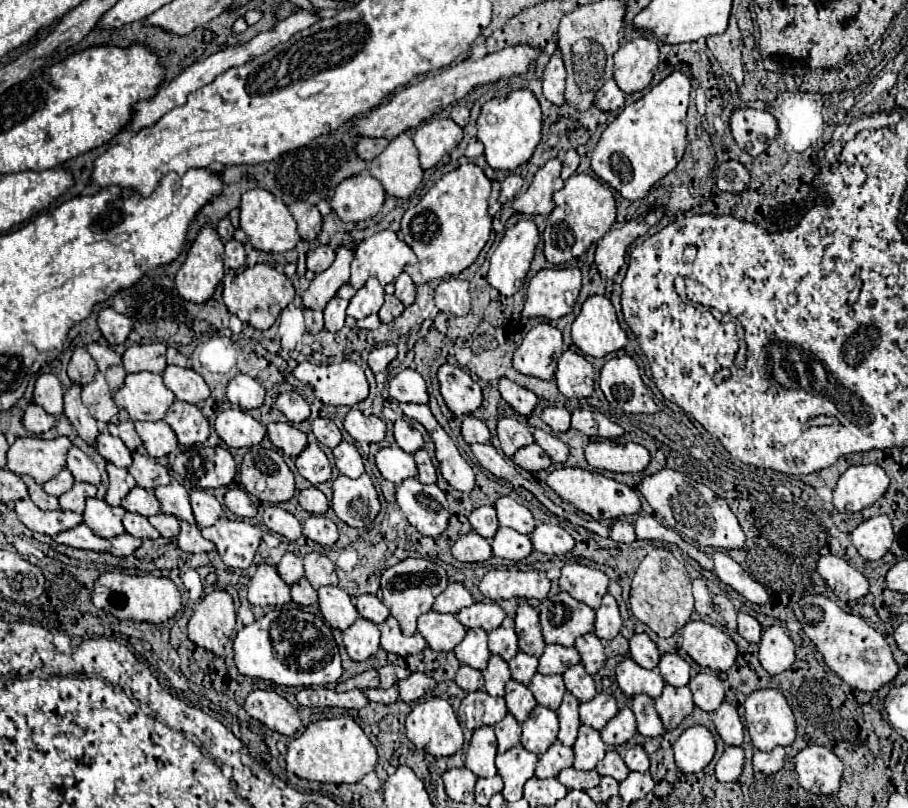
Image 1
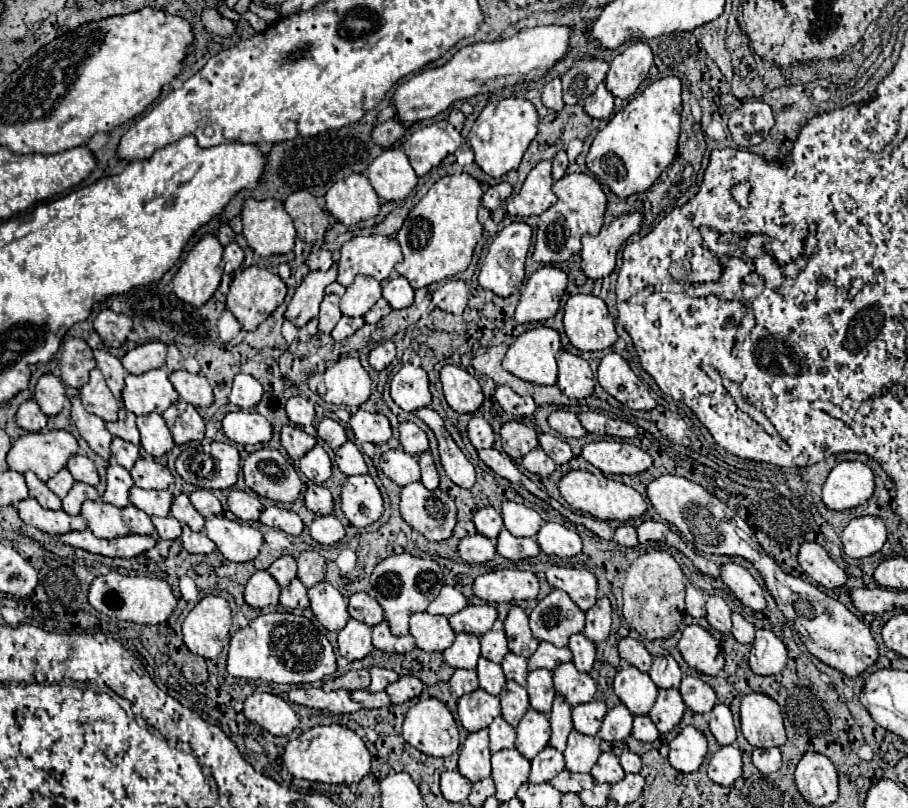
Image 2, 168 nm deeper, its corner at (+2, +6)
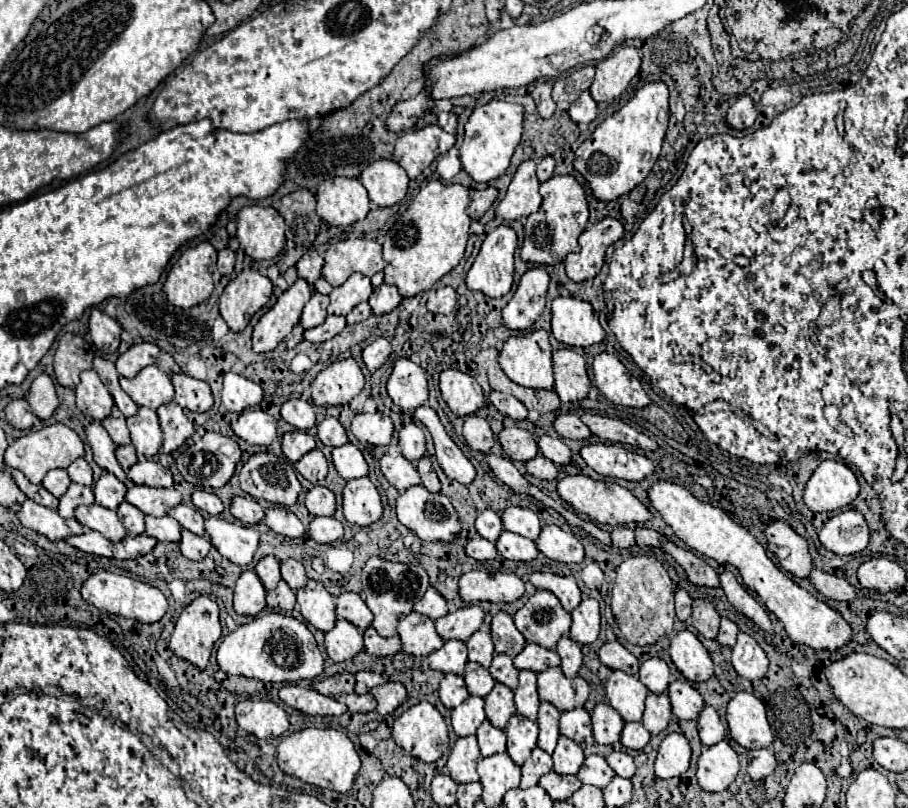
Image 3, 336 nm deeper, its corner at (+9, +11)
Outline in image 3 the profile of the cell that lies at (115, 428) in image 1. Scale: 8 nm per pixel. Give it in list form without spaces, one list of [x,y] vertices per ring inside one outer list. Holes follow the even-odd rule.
[[[113,413],[113,415],[109,415],[107,419],[103,419],[101,423],[103,423],[103,427],[107,429],[107,433],[111,435],[111,439],[113,439],[115,445],[127,445],[127,443],[131,443],[131,441],[129,441],[127,421],[125,421],[123,415]]]

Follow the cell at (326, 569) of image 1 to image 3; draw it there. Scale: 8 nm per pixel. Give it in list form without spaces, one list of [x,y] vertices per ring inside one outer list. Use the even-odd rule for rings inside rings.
[[[287,559],[281,563],[281,577],[287,581],[287,585],[297,591],[301,587],[305,587],[307,583],[307,575],[305,575],[305,567],[299,559]]]

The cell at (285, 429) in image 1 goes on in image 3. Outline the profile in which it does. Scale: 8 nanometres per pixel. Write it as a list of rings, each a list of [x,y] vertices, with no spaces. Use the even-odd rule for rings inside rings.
[[[291,431],[291,433],[285,433],[283,439],[281,439],[281,449],[283,449],[285,457],[291,463],[295,463],[305,453],[309,453],[311,449],[315,449],[315,437],[309,435],[307,431]]]

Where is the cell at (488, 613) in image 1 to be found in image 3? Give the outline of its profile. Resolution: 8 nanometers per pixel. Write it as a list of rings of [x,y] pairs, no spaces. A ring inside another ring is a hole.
[[[467,605],[463,609],[455,609],[435,621],[437,633],[445,641],[449,641],[449,639],[467,641],[481,627],[483,617],[485,617],[485,613],[479,605]]]

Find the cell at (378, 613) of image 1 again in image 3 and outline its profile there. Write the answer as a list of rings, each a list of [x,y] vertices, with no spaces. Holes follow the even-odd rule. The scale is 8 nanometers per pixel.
[[[351,591],[337,597],[337,615],[353,623],[359,631],[365,631],[373,621],[373,613],[369,611],[367,603],[361,599],[359,593]]]

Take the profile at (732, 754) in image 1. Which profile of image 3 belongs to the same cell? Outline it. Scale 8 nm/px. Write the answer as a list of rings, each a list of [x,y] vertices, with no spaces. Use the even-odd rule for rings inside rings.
[[[727,741],[703,747],[699,757],[697,781],[705,791],[723,791],[739,773],[739,759]]]

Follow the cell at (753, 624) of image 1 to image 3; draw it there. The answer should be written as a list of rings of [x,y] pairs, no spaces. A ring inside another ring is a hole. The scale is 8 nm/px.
[[[723,617],[721,619],[721,627],[719,627],[719,635],[717,635],[717,641],[725,647],[733,647],[733,643],[737,641],[737,625],[729,619],[729,617]]]

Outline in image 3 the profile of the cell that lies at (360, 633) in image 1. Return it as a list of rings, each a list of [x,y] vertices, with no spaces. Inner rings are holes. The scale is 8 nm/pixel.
[[[337,619],[335,627],[325,633],[325,649],[329,659],[335,663],[353,659],[359,651],[363,651],[363,635],[353,623],[345,619]]]

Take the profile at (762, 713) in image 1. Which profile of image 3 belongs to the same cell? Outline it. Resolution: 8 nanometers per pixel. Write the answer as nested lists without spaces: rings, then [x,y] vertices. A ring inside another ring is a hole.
[[[739,691],[727,705],[727,723],[731,737],[745,749],[769,747],[773,731],[767,723],[765,705],[749,691]]]

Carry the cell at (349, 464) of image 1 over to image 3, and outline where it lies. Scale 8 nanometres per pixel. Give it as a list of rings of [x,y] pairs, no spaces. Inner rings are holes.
[[[353,443],[335,447],[331,451],[331,461],[343,479],[355,479],[367,475],[367,463],[363,459],[363,453]]]

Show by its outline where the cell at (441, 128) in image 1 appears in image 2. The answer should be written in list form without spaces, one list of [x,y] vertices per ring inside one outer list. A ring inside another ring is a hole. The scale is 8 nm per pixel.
[[[442,120],[408,134],[402,142],[402,148],[416,176],[424,176],[434,166],[438,166],[450,152],[456,152],[462,140],[464,138],[460,136],[460,132],[452,128],[448,120]]]

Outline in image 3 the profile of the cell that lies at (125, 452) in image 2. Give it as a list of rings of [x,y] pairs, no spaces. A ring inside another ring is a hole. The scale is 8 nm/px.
[[[129,443],[129,445],[125,445],[125,447],[117,447],[117,461],[119,461],[119,465],[127,471],[135,461],[137,461],[137,457],[135,457],[135,447]]]

